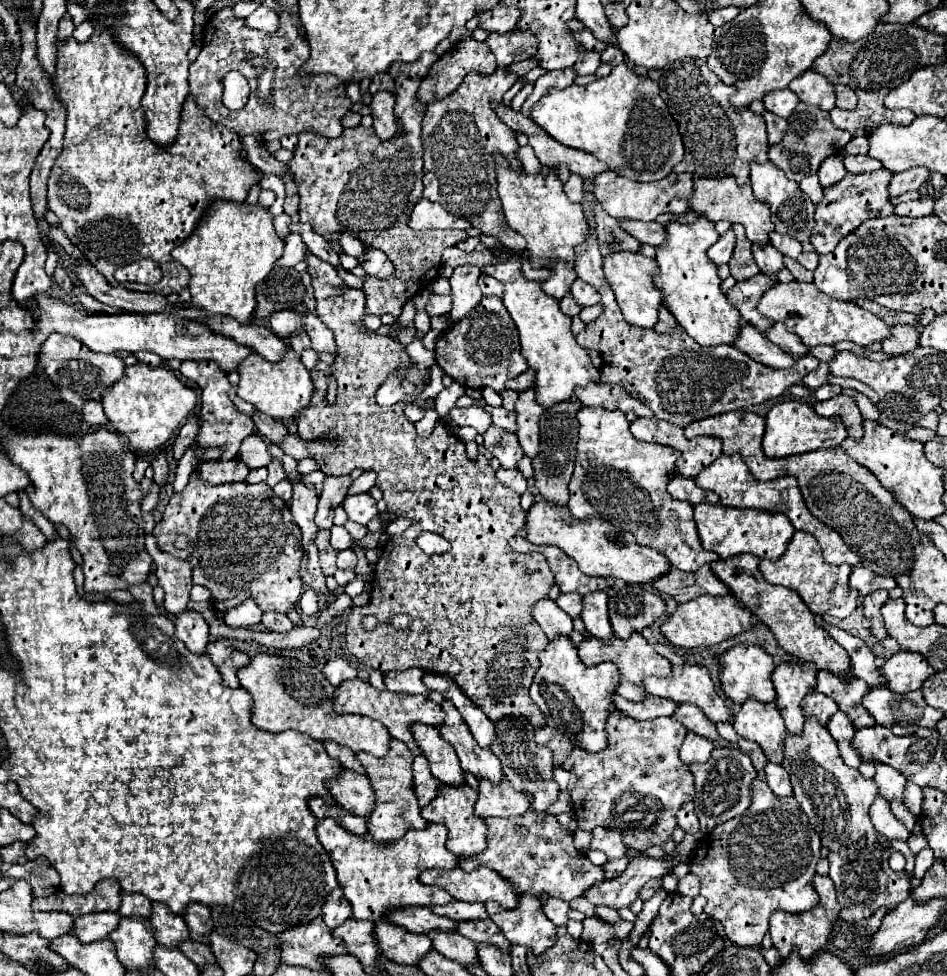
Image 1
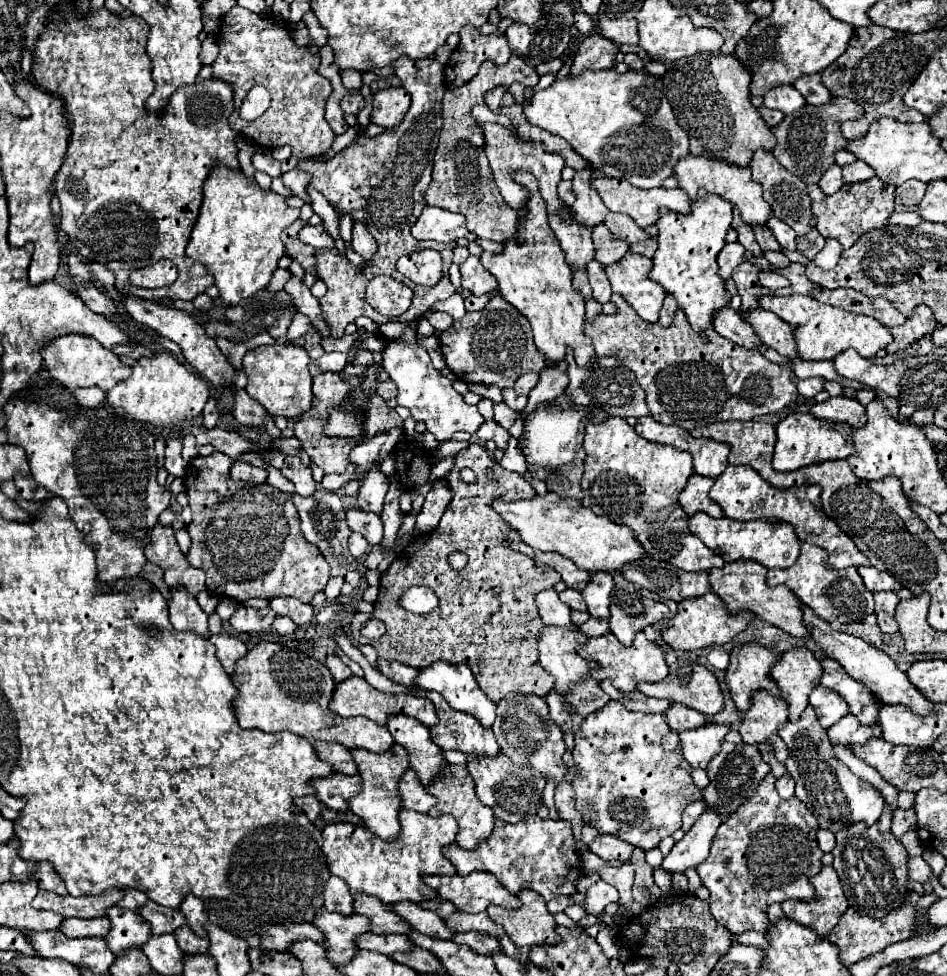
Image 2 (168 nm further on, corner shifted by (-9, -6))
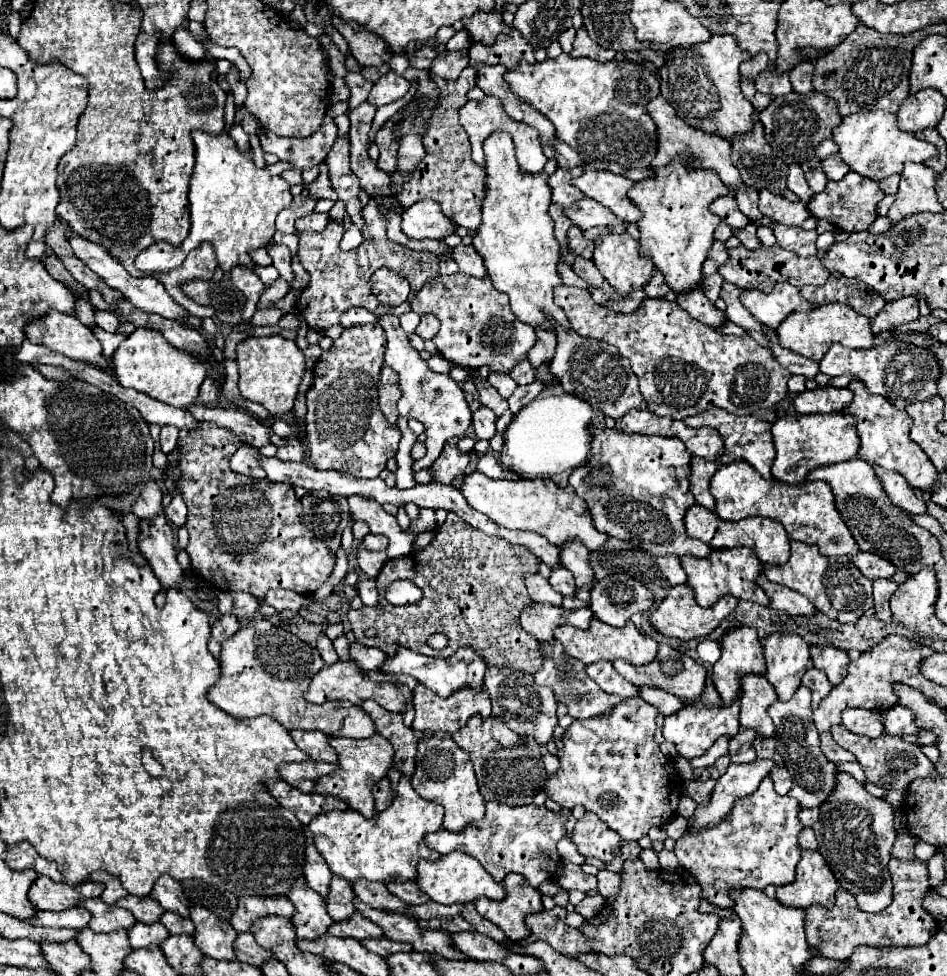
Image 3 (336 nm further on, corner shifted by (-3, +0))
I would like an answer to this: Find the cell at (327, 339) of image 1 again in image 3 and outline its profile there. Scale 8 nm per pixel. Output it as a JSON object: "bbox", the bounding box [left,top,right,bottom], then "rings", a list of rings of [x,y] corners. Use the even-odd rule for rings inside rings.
{"bbox":[266,244,294,284],"rings":[[[270,244],[266,250],[268,250],[270,258],[274,260],[274,266],[276,266],[276,270],[278,270],[280,278],[282,278],[282,280],[286,280],[286,282],[290,284],[290,282],[294,280],[290,250],[288,250],[286,246],[282,246],[282,244]]]}

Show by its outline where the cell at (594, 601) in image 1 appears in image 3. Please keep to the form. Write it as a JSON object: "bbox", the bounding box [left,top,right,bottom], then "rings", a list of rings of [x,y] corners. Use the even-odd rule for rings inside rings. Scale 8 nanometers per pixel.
{"bbox":[560,542,596,588],"rings":[[[578,542],[568,544],[568,548],[560,550],[560,556],[562,556],[562,566],[574,574],[578,588],[594,588],[596,578],[590,566],[590,552],[586,552],[582,544]]]}

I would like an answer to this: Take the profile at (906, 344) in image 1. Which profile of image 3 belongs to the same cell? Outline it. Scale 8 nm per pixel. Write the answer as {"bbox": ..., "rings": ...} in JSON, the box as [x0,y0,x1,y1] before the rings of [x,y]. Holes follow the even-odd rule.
{"bbox":[872,296,918,332],"rings":[[[902,296],[894,302],[886,302],[886,306],[878,312],[872,320],[872,332],[890,332],[900,324],[910,324],[918,318],[918,298],[916,296]]]}

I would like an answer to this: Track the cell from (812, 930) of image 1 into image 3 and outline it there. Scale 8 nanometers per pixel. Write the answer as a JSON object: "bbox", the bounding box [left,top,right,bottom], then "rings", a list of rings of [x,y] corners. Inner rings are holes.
{"bbox":[776,850,838,908],"rings":[[[802,850],[802,858],[796,866],[794,884],[780,886],[776,890],[776,900],[784,906],[792,908],[810,908],[814,904],[832,908],[834,896],[838,890],[838,882],[830,872],[828,864],[814,850]]]}

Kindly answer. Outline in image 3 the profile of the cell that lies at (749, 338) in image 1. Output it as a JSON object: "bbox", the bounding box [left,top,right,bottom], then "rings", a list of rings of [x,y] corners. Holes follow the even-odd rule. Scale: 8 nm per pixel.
{"bbox":[680,288,726,328],"rings":[[[698,288],[698,292],[690,292],[690,296],[686,296],[686,300],[680,300],[682,308],[686,308],[686,312],[690,312],[690,316],[694,316],[696,320],[700,320],[706,326],[718,328],[726,322],[726,316],[720,308],[716,308],[706,296],[704,292]]]}

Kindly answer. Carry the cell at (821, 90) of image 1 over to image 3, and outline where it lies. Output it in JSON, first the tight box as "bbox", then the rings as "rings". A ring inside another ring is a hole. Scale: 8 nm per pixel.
{"bbox":[790,62,814,94],"rings":[[[802,62],[802,64],[798,64],[796,68],[790,70],[792,88],[798,94],[814,92],[814,88],[812,88],[812,72],[814,72],[814,64],[810,64],[810,62]]]}

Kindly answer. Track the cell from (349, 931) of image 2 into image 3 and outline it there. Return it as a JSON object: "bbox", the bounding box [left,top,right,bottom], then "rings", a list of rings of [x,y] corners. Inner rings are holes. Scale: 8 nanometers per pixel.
{"bbox":[290,884,334,940],"rings":[[[300,884],[300,888],[294,888],[294,892],[290,894],[290,900],[296,906],[292,924],[296,926],[298,938],[316,940],[324,936],[328,928],[334,924],[334,920],[326,910],[326,900],[318,896],[314,890],[310,890],[306,884]]]}

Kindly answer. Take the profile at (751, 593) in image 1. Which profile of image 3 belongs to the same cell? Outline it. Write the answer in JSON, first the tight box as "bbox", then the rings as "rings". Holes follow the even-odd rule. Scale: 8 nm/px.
{"bbox":[680,548,770,606],"rings":[[[750,548],[712,550],[712,554],[708,558],[684,556],[680,560],[682,560],[682,564],[686,568],[686,574],[688,574],[688,586],[694,590],[696,602],[700,606],[714,606],[726,594],[736,596],[738,600],[748,600],[748,602],[770,606],[770,598],[756,584],[756,578],[760,576],[762,568],[760,568],[760,562],[758,562],[756,554]]]}

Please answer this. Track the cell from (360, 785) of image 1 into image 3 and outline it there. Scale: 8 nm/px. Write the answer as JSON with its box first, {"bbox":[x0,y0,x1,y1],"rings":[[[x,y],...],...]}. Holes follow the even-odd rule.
{"bbox":[280,760,336,792],"rings":[[[314,760],[308,762],[292,762],[292,764],[282,764],[280,776],[284,782],[290,786],[302,790],[302,792],[314,792],[314,786],[320,776],[332,774],[336,770],[336,764],[318,764]]]}

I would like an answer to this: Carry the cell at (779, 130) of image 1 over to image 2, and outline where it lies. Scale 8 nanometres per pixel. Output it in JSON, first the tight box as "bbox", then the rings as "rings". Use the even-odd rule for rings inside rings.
{"bbox":[758,106,784,126],"rings":[[[762,106],[758,112],[760,112],[760,116],[766,120],[768,126],[776,126],[776,124],[784,118],[784,114],[780,114],[780,110],[768,110],[766,106]]]}

